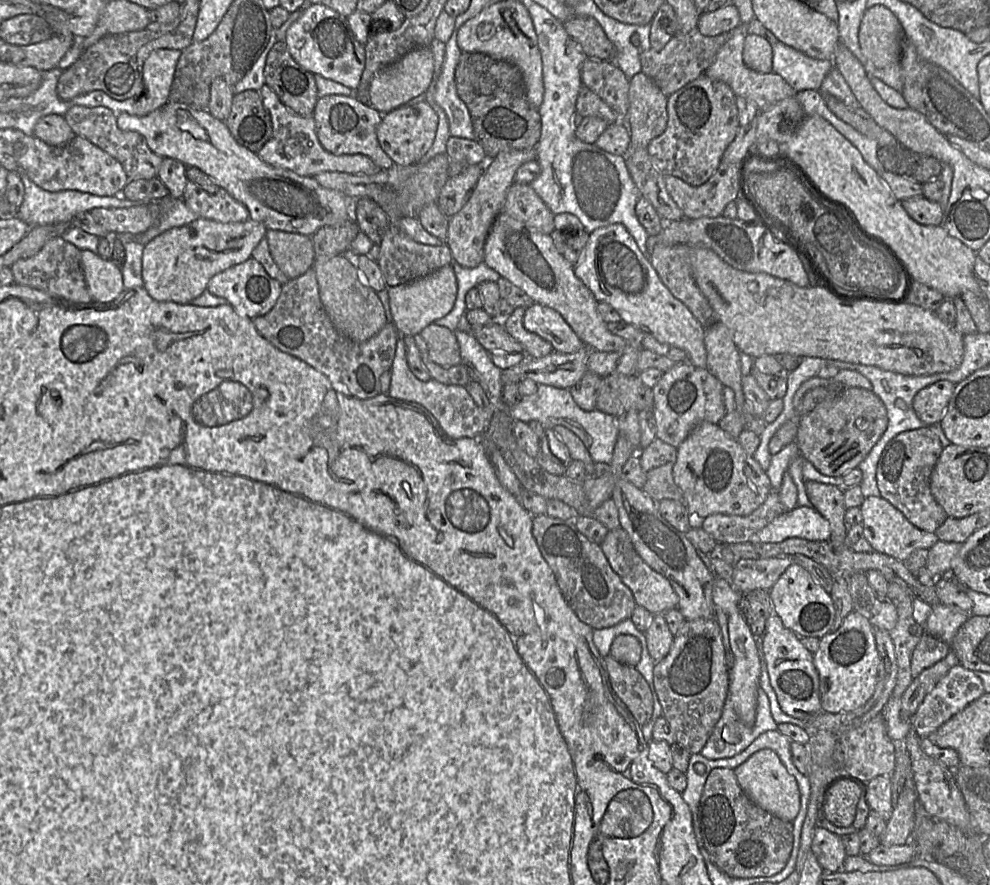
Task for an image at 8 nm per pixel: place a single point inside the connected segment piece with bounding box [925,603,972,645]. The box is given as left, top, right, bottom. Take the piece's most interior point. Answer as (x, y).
(943, 622)

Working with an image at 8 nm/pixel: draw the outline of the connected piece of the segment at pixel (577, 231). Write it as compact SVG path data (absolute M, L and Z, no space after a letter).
M560 213L554 216L554 230L550 234L556 250L575 266L584 247L585 227L577 216Z

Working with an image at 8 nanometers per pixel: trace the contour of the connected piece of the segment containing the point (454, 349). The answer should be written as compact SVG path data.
M431 323L421 332L430 358L438 365L449 368L462 363L460 347L455 332L447 327Z

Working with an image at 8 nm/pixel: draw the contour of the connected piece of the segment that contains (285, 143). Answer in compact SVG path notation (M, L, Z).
M266 83L261 87L259 92L265 107L271 114L273 124L271 138L257 153L267 164L291 170L301 176L315 176L320 172L346 172L350 174L373 175L381 170L366 155L335 155L325 150L317 137L313 115L302 116L289 109Z

